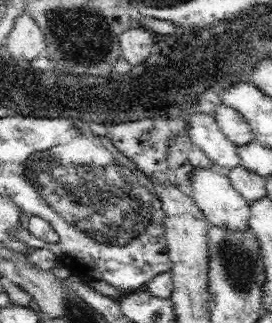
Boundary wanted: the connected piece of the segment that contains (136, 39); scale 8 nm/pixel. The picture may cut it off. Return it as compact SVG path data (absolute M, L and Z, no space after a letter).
M134 24L132 28L120 35L121 57L125 58L131 65L143 63L149 57L149 49L153 47L153 33L149 29Z

